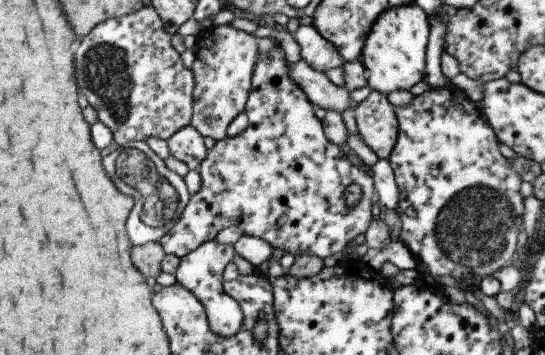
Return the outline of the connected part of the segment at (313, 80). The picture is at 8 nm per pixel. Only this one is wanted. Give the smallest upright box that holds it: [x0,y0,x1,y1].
[289,59,357,114]

